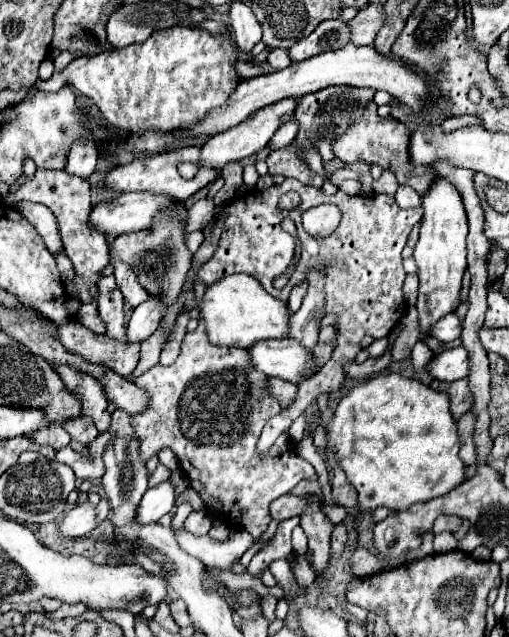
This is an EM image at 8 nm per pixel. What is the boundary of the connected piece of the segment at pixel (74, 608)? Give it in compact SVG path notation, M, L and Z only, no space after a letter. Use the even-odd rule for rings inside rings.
M64 603L64 605L60 605L56 611L46 613L46 617L48 617L48 619L54 619L54 621L60 621L60 619L64 619L64 617L82 615L84 611L86 611L86 607L82 607L82 603L80 603L80 605L68 605L68 603Z

